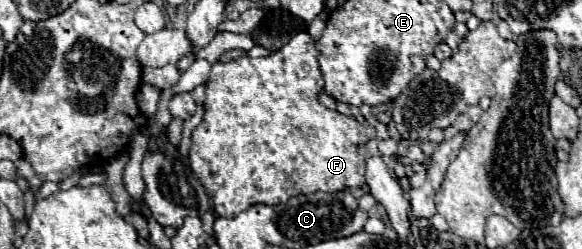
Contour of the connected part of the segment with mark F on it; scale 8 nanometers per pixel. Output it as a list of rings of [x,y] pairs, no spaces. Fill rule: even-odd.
[[[300,32],[296,34],[286,46],[282,46],[280,50],[272,52],[268,58],[250,58],[250,56],[242,56],[238,60],[232,62],[214,62],[210,76],[206,80],[206,100],[204,100],[204,118],[202,124],[198,124],[192,132],[192,146],[190,146],[190,168],[192,172],[198,176],[198,180],[202,182],[202,186],[206,188],[208,196],[212,198],[212,206],[216,210],[218,216],[222,218],[234,218],[236,214],[248,210],[254,204],[282,204],[286,200],[290,200],[292,196],[298,194],[312,194],[316,190],[324,190],[324,192],[338,192],[344,188],[360,188],[364,184],[364,162],[366,162],[366,142],[368,142],[368,130],[356,122],[350,116],[344,116],[336,110],[328,110],[318,102],[318,94],[324,90],[324,80],[322,80],[322,72],[318,66],[318,52],[314,48],[314,40],[308,32]]]

